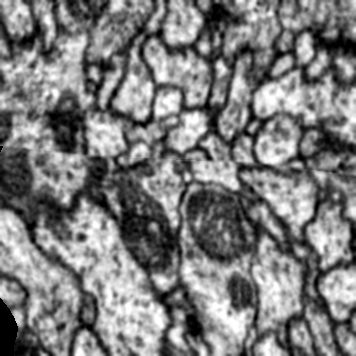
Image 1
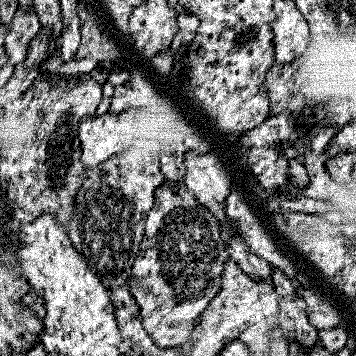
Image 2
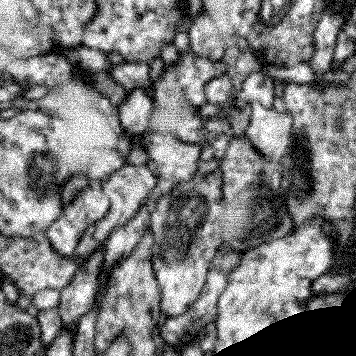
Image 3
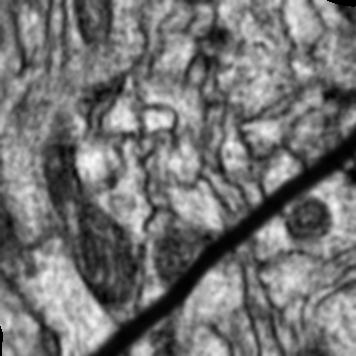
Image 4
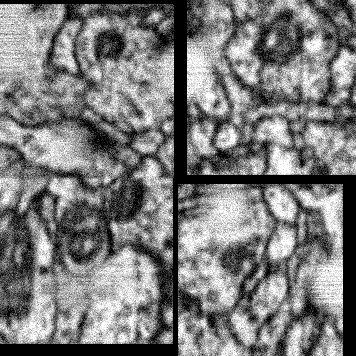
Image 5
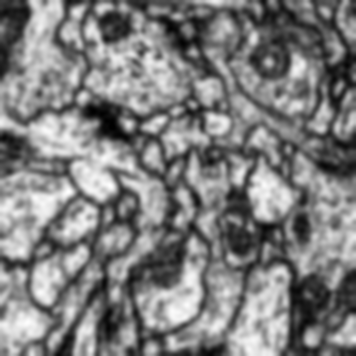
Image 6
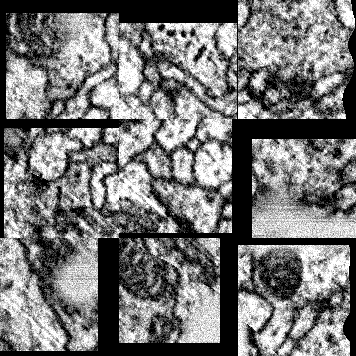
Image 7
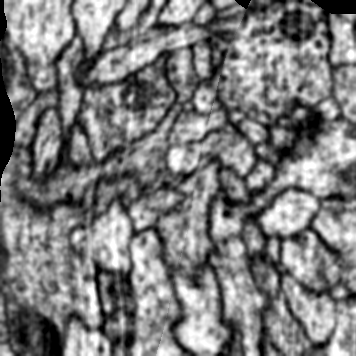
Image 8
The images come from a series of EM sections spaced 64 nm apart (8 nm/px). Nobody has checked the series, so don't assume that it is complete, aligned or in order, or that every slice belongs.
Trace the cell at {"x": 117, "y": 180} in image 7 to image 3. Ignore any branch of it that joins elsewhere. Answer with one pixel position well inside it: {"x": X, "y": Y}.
{"x": 172, "y": 160}

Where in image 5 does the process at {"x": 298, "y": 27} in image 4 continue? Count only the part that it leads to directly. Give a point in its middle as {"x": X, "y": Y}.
{"x": 62, "y": 59}

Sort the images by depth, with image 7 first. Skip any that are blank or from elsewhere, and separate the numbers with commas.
7, 1, 4, 2, 3, 5, 6, 8

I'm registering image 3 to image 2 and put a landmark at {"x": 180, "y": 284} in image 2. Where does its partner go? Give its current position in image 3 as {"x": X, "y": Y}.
{"x": 182, "y": 248}

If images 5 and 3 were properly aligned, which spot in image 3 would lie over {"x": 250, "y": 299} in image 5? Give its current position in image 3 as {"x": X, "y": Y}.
{"x": 67, "y": 218}

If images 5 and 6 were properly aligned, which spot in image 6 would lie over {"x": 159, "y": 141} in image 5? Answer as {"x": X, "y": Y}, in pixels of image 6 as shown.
{"x": 160, "y": 121}

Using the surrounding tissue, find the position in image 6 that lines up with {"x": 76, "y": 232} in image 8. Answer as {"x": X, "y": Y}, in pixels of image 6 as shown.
{"x": 302, "y": 201}

